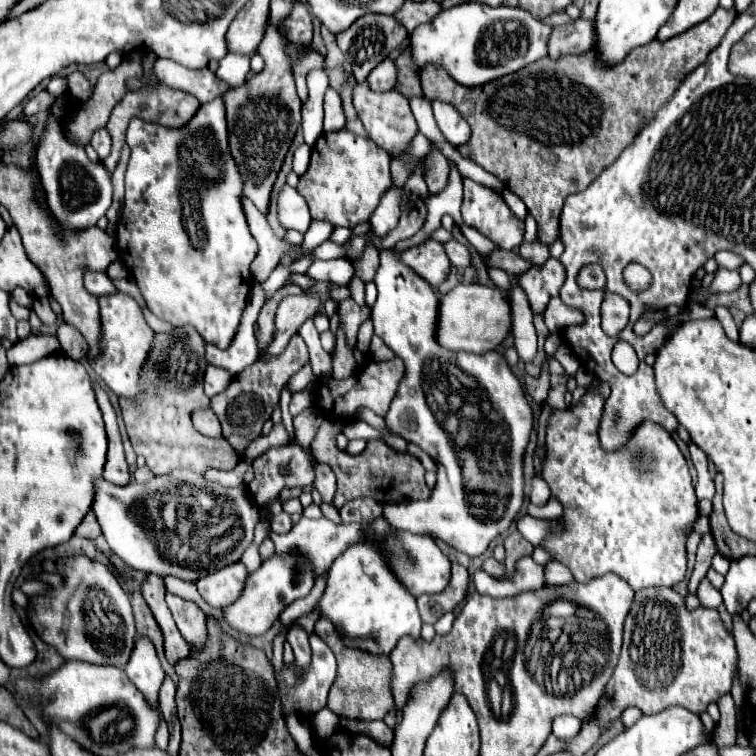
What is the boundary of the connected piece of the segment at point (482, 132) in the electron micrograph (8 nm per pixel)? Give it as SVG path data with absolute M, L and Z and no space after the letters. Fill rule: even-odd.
M718 7L710 19L684 31L684 35L676 35L666 41L654 39L648 45L632 49L624 61L612 67L600 65L598 51L590 49L578 55L564 55L556 61L552 57L544 57L512 75L504 75L478 87L464 87L456 83L444 69L426 65L420 71L420 87L422 95L430 101L446 101L462 113L462 117L472 127L472 139L468 145L460 147L460 153L468 155L480 167L496 175L512 193L516 193L534 215L540 239L552 245L558 235L558 217L564 199L572 193L584 191L602 173L602 169L618 159L618 155L634 141L640 127L652 121L656 111L672 97L680 81L698 65L702 65L708 53L718 47L716 41L724 37L734 17L734 9L726 11Z

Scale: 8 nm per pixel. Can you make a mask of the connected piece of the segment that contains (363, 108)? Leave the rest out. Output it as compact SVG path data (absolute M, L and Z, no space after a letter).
M362 81L362 83L354 83L352 103L354 103L358 119L364 123L364 129L368 131L370 139L380 149L384 149L386 153L390 153L390 157L402 155L408 149L412 137L416 135L416 119L414 119L412 111L410 111L408 99L404 95L400 95L398 91L376 93L376 91L370 89L368 81Z

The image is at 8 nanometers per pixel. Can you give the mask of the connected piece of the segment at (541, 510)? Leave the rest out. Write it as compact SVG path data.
M550 498L548 503L542 507L534 507L534 505L529 504L526 511L528 511L528 515L535 518L556 519L560 517L563 509L558 500Z

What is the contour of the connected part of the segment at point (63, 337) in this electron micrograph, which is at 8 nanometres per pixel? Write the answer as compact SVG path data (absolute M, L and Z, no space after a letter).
M60 323L58 331L56 331L56 337L62 345L62 353L72 357L72 359L84 359L86 357L86 351L88 351L88 345L82 337L82 333L74 327L74 325L68 325L68 323Z

